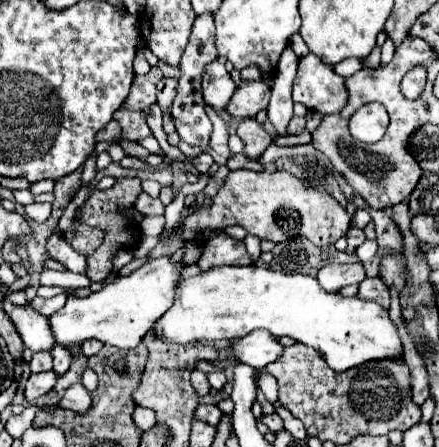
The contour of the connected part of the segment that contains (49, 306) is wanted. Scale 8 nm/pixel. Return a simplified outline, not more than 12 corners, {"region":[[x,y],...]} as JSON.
{"region":[[61,293],[52,298],[31,300],[37,312],[57,312],[67,300]]}

